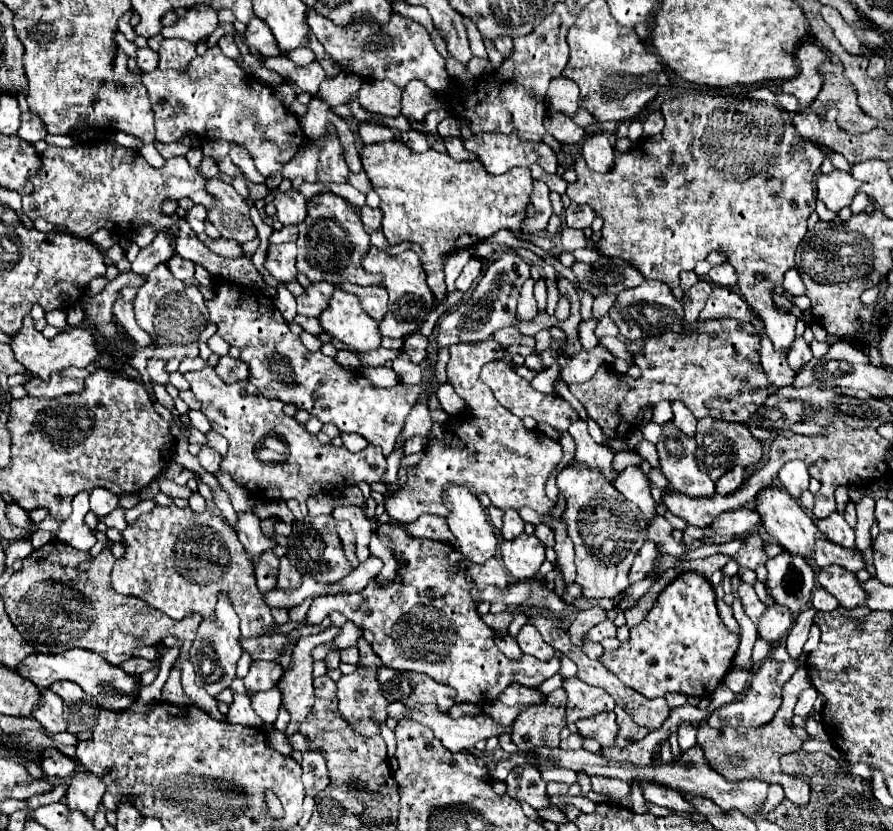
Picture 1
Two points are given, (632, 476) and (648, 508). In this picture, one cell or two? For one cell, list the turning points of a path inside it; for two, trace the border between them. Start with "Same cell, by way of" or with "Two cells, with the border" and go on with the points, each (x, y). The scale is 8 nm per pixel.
Same cell, by way of (641, 499)

